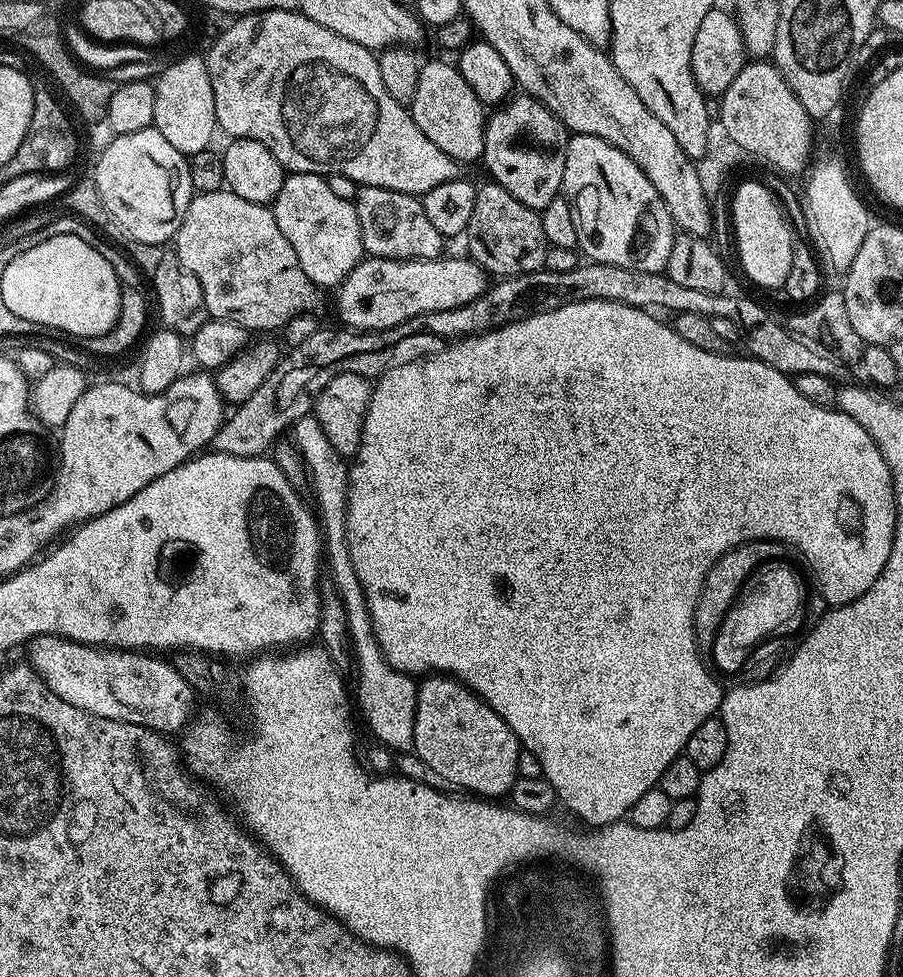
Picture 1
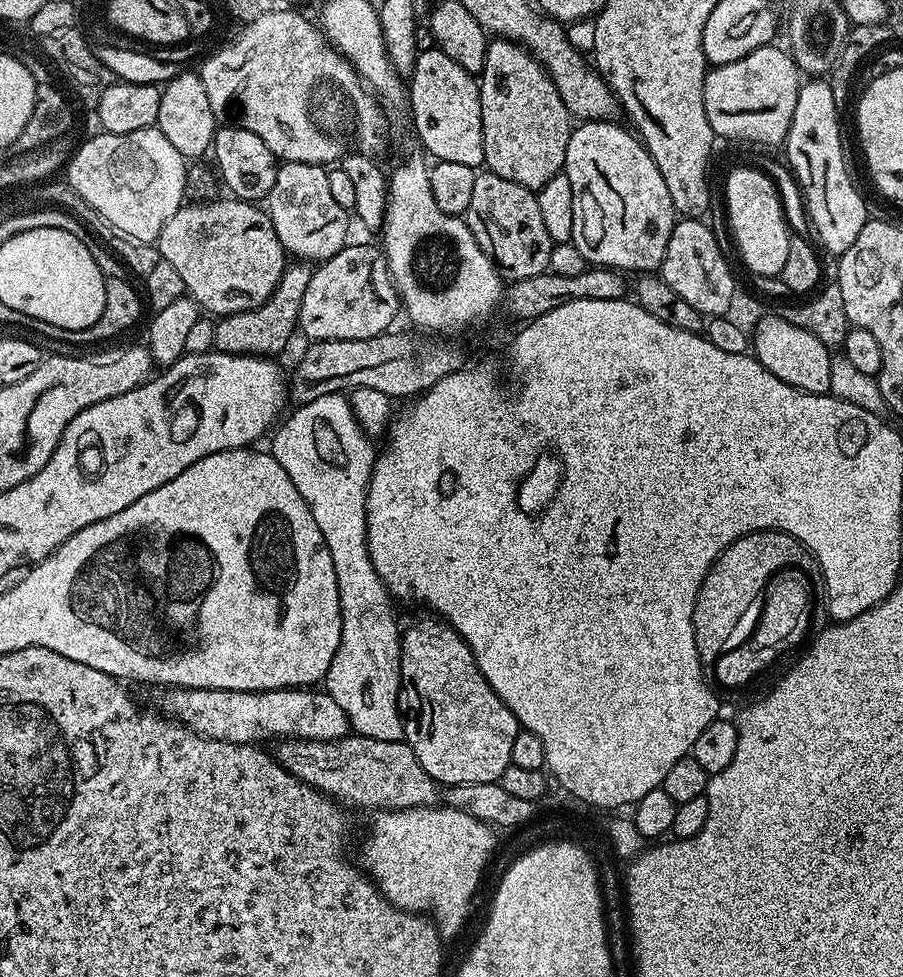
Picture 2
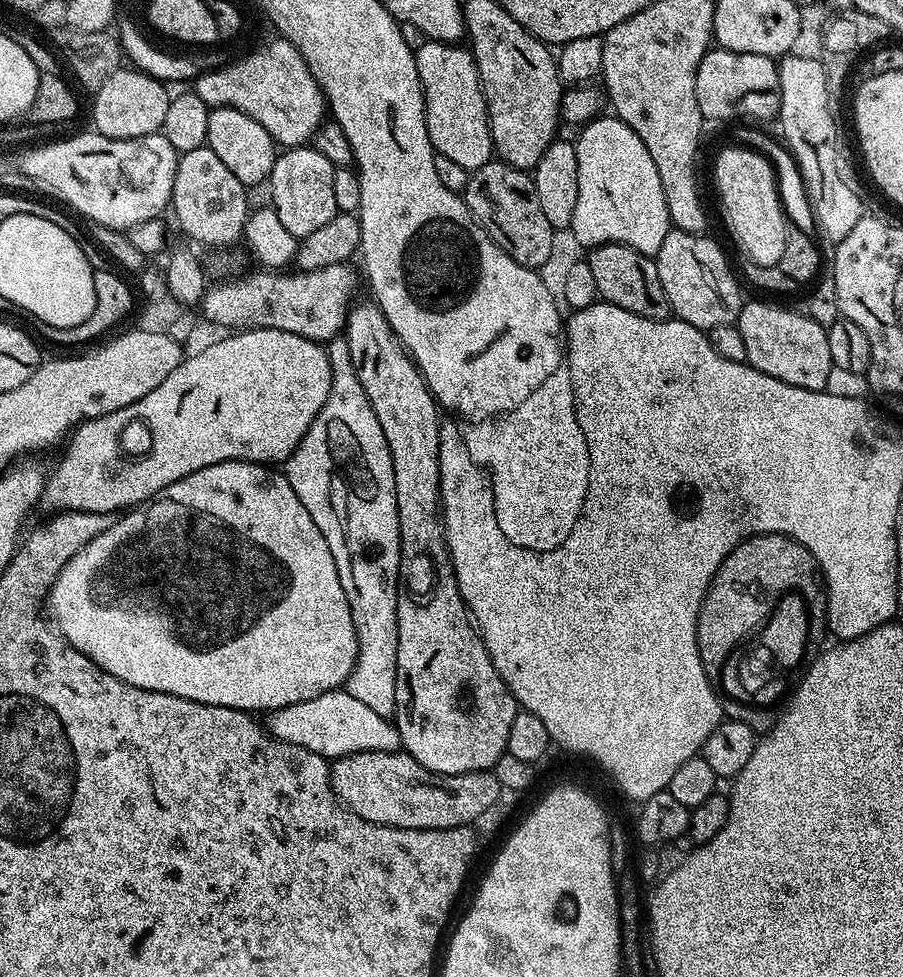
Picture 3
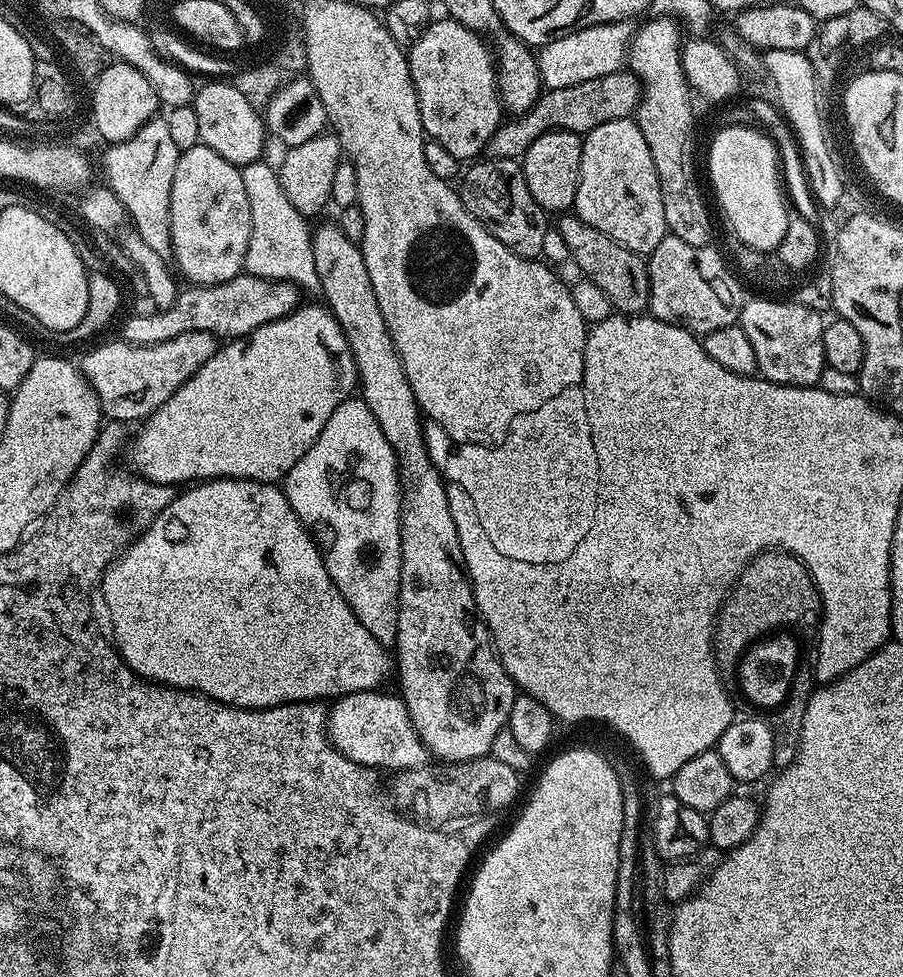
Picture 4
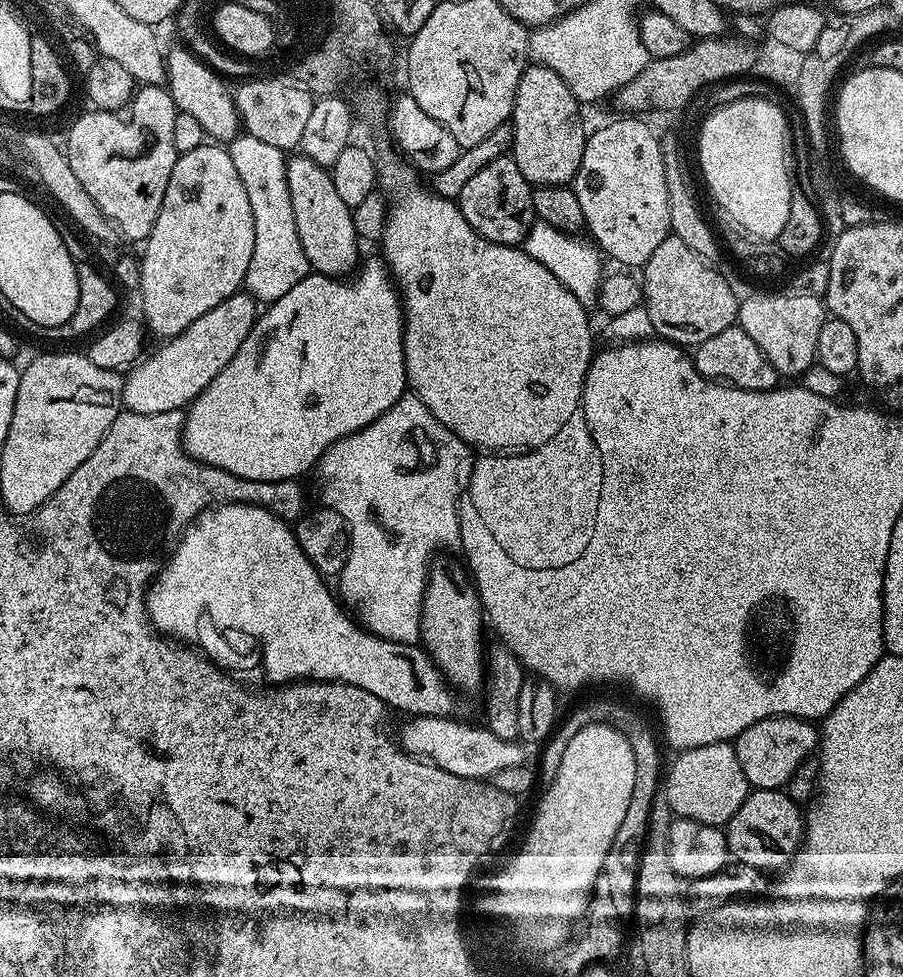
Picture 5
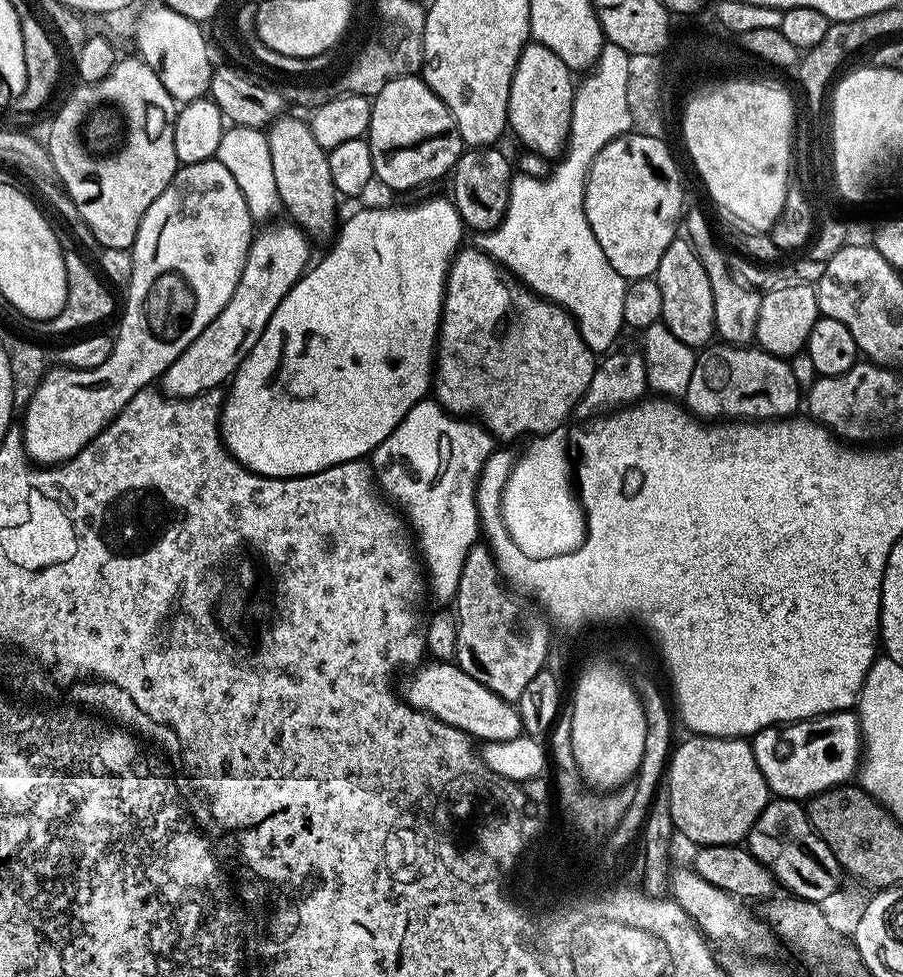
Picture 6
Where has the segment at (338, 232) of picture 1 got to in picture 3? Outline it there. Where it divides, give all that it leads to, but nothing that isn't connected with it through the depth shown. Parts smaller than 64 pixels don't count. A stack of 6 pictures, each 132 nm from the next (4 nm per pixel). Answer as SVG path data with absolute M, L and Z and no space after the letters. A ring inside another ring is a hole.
M301 146L281 151L277 155L270 185L272 184L272 201L270 207L276 212L279 221L294 237L303 238L314 234L330 222L337 214L334 202L334 174L337 168L319 152L315 146Z

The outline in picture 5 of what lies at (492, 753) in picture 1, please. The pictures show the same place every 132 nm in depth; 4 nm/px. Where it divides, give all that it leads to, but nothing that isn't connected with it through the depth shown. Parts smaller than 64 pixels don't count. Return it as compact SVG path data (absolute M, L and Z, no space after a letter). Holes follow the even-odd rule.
M292 154L287 157L285 174L294 225L311 271L321 276L347 277L361 263L362 241L356 234L352 209L342 202L338 190L334 190L331 171L306 155ZM456 564L431 565L420 611L420 638L424 651L453 689L479 693L486 684L486 620L476 585L461 565L460 568Z

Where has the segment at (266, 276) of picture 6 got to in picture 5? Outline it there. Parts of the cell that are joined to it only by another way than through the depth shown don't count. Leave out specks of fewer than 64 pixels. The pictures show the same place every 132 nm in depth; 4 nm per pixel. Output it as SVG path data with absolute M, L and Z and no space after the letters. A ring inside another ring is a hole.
M247 291L235 292L230 298L218 302L218 306L202 314L202 318L190 322L182 334L165 339L161 343L164 345L153 356L145 355L127 373L129 376L123 377L123 407L138 414L187 409L198 394L202 394L202 390L222 374L230 358L238 354L238 346L246 342L250 330L256 325L257 315L258 301Z

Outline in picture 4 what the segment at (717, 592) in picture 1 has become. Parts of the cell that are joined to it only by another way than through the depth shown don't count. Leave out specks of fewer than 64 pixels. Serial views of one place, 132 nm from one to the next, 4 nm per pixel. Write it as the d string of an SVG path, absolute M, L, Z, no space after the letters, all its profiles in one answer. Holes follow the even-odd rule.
M769 550L758 553L736 579L736 585L729 592L728 599L725 600L719 616L716 617L716 631L712 633L712 653L721 677L728 678L735 673L741 656L757 640L777 630L787 629L784 628L787 624L804 623L806 627L815 629L821 616L820 592L816 589L814 578L805 564L790 552Z

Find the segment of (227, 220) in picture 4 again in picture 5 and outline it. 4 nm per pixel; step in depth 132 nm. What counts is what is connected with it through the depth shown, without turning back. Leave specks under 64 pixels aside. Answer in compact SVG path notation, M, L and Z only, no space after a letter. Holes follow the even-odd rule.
M205 142L194 150L179 153L174 170L170 170L170 182L166 182L166 194L162 198L158 218L148 239L143 241L144 257L140 256L138 260L141 270L138 295L144 307L147 331L159 338L182 334L190 322L202 318L202 314L218 306L218 302L241 291L251 254L254 253L254 242L254 214L228 148L220 142Z

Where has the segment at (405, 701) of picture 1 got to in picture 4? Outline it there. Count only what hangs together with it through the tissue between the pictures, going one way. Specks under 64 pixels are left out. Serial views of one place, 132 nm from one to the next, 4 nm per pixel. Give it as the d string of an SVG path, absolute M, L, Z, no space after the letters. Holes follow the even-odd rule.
M346 398L336 407L334 414L330 414L330 419L326 421L326 426L322 426L322 434L318 434L314 446L310 446L310 450L306 450L306 454L302 454L302 458L298 458L298 462L294 462L294 466L284 476L282 487L290 506L294 510L294 514L298 514L300 521L306 526L325 524L332 531L332 545L326 548L328 573L334 582L334 586L338 586L342 598L346 598L350 610L354 610L358 622L362 622L362 626L366 626L366 630L370 630L370 634L374 634L374 638L378 638L380 644L385 646L395 645L396 635L398 634L400 579L402 578L402 542L400 541L400 497L402 495L402 485L400 483L400 465L396 462L392 444L386 440L386 434L382 432L382 426L378 426L378 418L374 418L370 406L366 406L364 399Z

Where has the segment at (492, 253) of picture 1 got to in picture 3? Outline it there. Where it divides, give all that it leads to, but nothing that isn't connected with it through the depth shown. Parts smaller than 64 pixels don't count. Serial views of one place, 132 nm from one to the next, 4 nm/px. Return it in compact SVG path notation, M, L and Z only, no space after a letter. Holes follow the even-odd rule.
M493 158L486 166L469 175L462 195L464 205L472 211L472 217L484 227L498 247L514 258L514 262L527 268L543 269L543 264L552 256L552 243L557 233L550 222L546 222L546 214L542 214L542 206L538 206L534 182L525 169Z

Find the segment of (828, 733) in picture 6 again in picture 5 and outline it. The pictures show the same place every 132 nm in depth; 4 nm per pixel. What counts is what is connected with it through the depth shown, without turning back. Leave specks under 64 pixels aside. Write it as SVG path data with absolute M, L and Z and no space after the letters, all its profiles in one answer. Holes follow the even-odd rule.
M771 716L765 720L754 722L754 726L746 726L742 734L736 737L734 747L738 754L738 763L742 766L742 774L746 774L752 788L783 789L788 779L798 770L798 766L809 759L808 756L817 751L818 728L815 723L802 720L798 716Z

